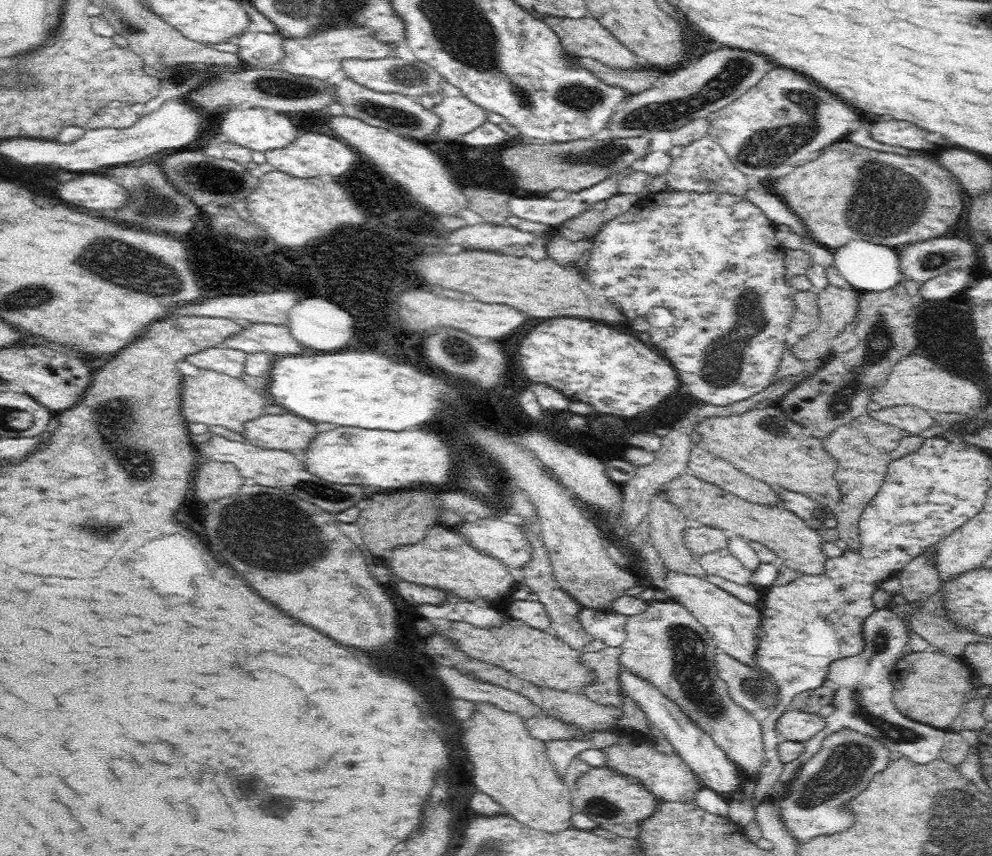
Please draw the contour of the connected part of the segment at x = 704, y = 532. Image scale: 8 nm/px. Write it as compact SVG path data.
M690 525L684 530L686 548L697 558L710 554L710 552L716 552L716 550L722 550L722 548L728 548L729 540L728 532L724 532L720 528Z

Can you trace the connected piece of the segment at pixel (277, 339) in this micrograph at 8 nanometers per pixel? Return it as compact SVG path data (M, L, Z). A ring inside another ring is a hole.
M248 323L238 332L224 337L221 346L241 350L246 354L263 352L275 357L304 354L304 350L292 338L286 324Z

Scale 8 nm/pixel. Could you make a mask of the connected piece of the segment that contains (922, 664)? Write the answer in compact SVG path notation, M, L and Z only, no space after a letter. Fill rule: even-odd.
M933 649L909 652L899 660L892 673L891 683L895 688L892 701L904 716L919 723L926 722L934 728L949 730L973 689L969 669L963 658L946 657Z

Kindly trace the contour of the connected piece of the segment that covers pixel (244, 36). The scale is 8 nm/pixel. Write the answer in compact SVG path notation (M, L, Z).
M248 29L235 38L238 43L236 54L240 56L246 66L274 68L282 60L282 41L284 36L280 32L267 33Z

